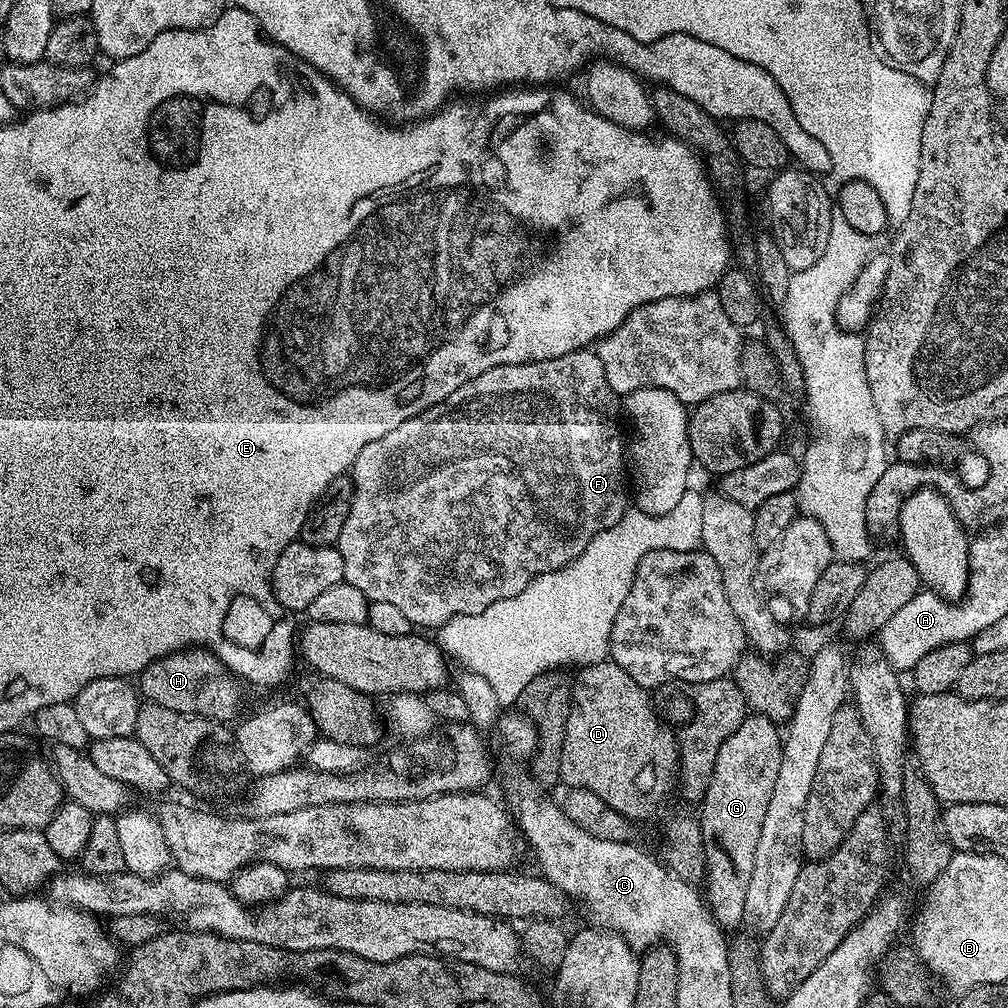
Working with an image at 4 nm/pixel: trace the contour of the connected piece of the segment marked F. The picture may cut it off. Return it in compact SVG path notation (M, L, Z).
M592 350L571 352L570 354L562 354L558 358L539 360L538 362L503 364L502 366L494 366L490 370L478 374L478 378L466 382L466 386L458 386L458 390L454 390L454 394L450 394L450 398L446 398L442 402L430 406L430 410L426 410L422 414L418 414L414 418L402 422L402 426L398 426L395 430L390 430L390 434L386 434L382 438L370 442L370 446L366 446L366 450L362 450L362 454L358 454L358 458L354 458L350 469L350 475L352 477L350 514L346 514L346 523L342 526L342 534L338 538L336 545L334 545L342 554L342 570L344 571L343 583L362 590L362 594L366 594L369 601L390 602L393 606L398 606L398 610L402 610L402 614L406 614L406 618L410 618L412 625L420 630L428 630L424 628L432 628L431 630L439 629L441 624L450 622L456 616L482 614L482 610L486 610L486 606L490 606L499 600L505 600L506 598L514 598L514 594L522 594L522 590L526 590L526 586L534 578L538 578L542 574L553 572L559 568L565 568L570 562L577 560L582 554L582 550L586 550L586 546L590 546L590 542L599 532L602 530L610 530L610 526L617 524L617 522L623 518L624 513L629 511L630 484L629 481L628 484L624 481L624 472L626 476L626 444L625 441L624 444L620 441L620 420L622 424L621 401L618 399L616 392L610 388L610 383L606 380L606 372L603 370L602 362L599 360L597 353Z

